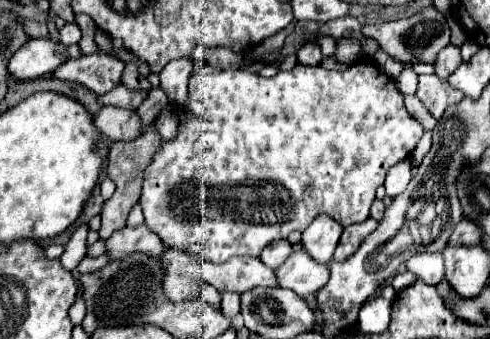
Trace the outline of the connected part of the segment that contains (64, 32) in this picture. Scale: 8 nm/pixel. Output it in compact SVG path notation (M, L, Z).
M65 24L61 28L61 42L63 44L75 44L81 38L81 30L77 24Z

